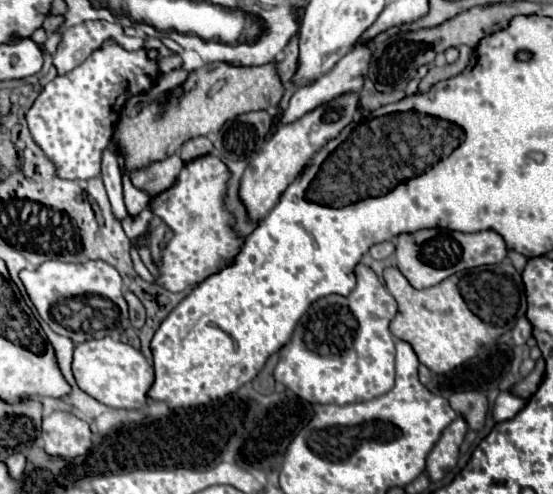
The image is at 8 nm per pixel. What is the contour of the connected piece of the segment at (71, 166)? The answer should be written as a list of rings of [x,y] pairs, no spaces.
[[[104,41],[82,65],[72,69],[70,73],[56,77],[50,81],[42,93],[36,97],[34,105],[26,113],[26,123],[32,135],[32,141],[50,157],[56,167],[56,175],[62,179],[90,179],[100,177],[100,161],[102,151],[110,145],[112,133],[118,125],[120,111],[124,103],[132,96],[147,92],[160,77],[158,59],[150,59],[146,49],[126,51],[116,41]]]

